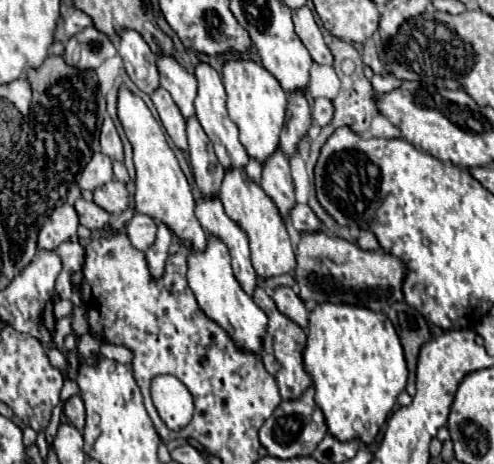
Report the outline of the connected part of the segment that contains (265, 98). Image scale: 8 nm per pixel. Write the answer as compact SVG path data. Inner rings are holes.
M229 61L223 65L223 85L227 91L229 117L239 127L241 145L247 149L249 157L261 165L279 149L279 133L285 125L287 95L279 81L267 73L261 65L253 61Z

